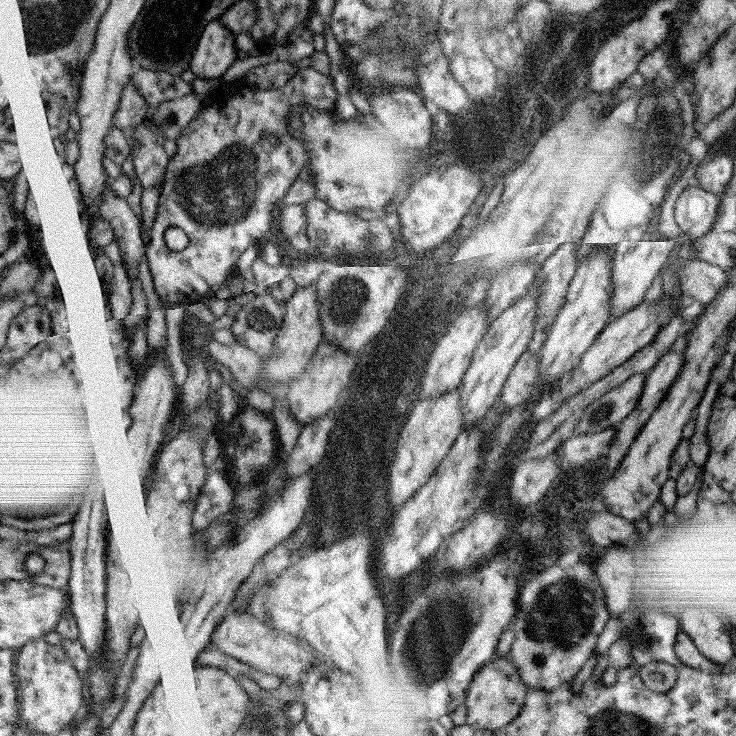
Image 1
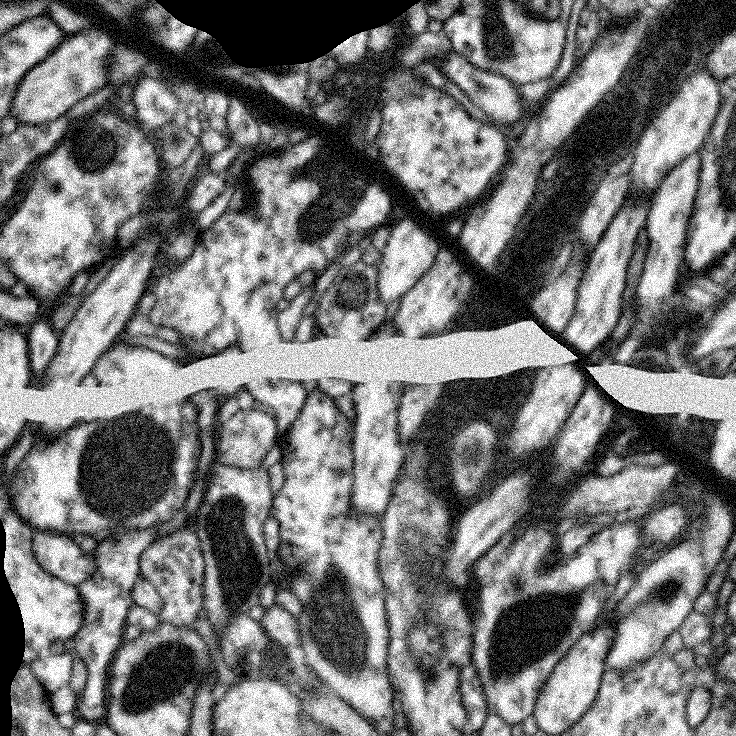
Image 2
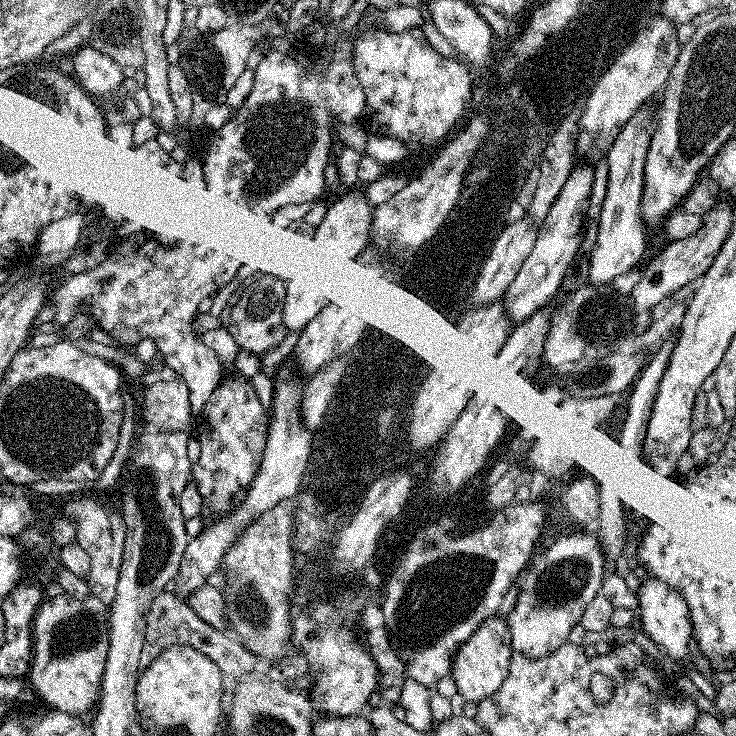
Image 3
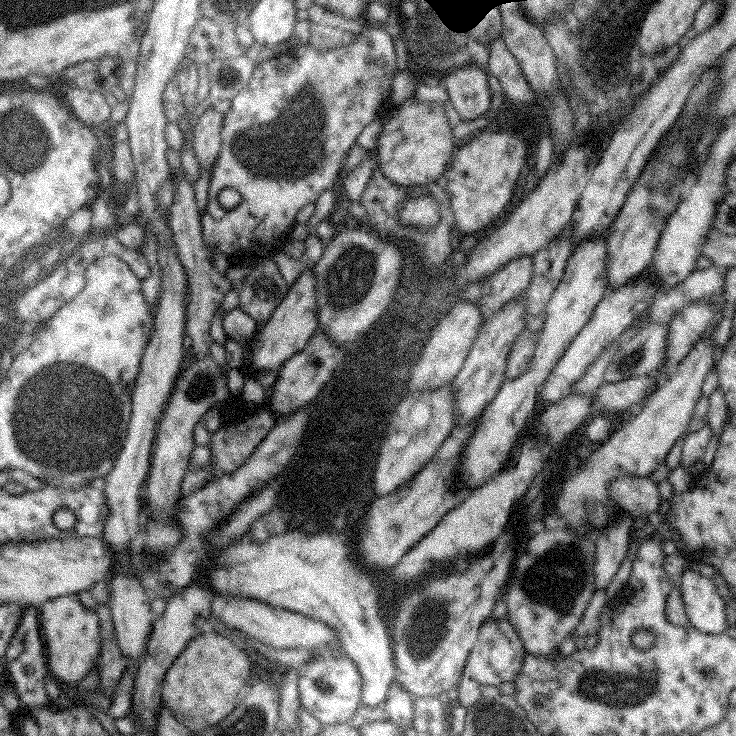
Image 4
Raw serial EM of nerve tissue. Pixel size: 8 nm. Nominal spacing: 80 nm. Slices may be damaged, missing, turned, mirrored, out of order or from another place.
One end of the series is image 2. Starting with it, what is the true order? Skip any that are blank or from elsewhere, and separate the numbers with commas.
2, 3, 1, 4

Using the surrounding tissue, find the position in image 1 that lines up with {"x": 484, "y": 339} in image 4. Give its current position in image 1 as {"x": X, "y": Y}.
{"x": 477, "y": 362}

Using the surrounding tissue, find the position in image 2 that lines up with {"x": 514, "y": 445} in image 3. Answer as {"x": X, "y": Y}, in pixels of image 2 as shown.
{"x": 599, "y": 479}

